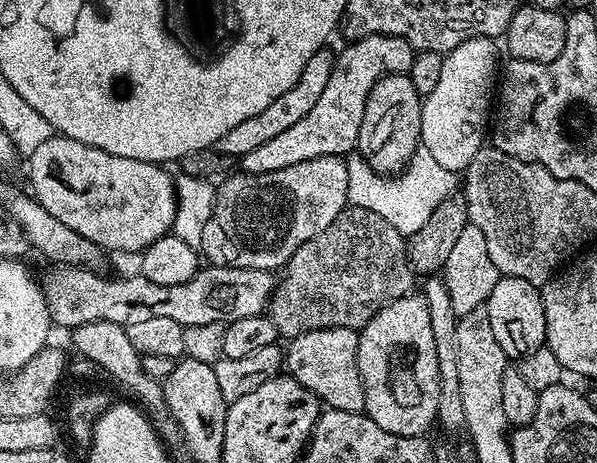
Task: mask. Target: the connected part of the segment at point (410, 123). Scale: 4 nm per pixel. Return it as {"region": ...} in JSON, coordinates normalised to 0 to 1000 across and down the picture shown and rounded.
{"region":[[[650,158],[620,197],[613,240],[606,240],[606,274],[600,274],[596,322],[625,374],[675,374],[687,343],[705,320],[707,212],[693,197],[682,158]]]}

